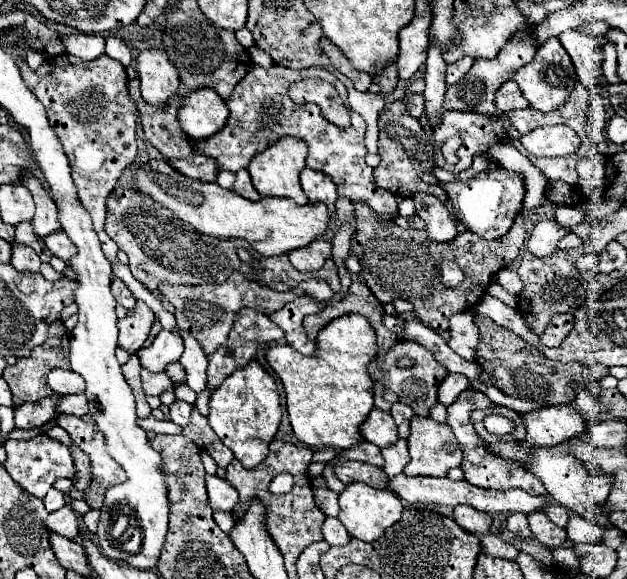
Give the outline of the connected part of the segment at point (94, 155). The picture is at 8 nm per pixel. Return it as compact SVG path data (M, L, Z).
M62 54L62 56L56 56L56 58L50 58L48 62L44 62L38 70L30 70L26 62L20 62L20 72L22 72L22 78L26 82L26 86L34 92L34 96L44 104L46 112L48 112L48 120L50 120L50 126L54 128L58 140L62 142L64 146L64 152L70 160L70 168L72 168L72 178L74 178L74 184L78 188L78 196L84 204L84 208L90 212L92 220L94 220L94 230L102 242L102 252L106 254L110 264L112 264L112 272L115 277L121 279L130 289L132 294L137 300L144 301L149 308L154 312L155 316L159 319L160 324L164 330L168 332L180 332L182 340L184 340L184 354L180 358L180 364L186 372L186 384L196 392L204 392L206 390L206 366L208 366L208 358L202 350L202 346L188 334L188 332L182 332L178 326L176 326L176 320L173 314L168 312L162 305L161 301L156 298L143 284L138 282L132 275L128 266L119 264L118 258L116 258L116 252L118 252L118 246L110 240L110 236L104 232L104 218L106 218L106 196L114 190L118 178L122 176L122 172L132 166L134 158L136 158L136 120L138 120L138 110L136 110L136 104L132 102L130 94L128 94L128 74L126 74L126 68L112 60L110 56L102 54L98 56L96 60L90 60L90 62L84 62L76 56L70 56L70 54Z

